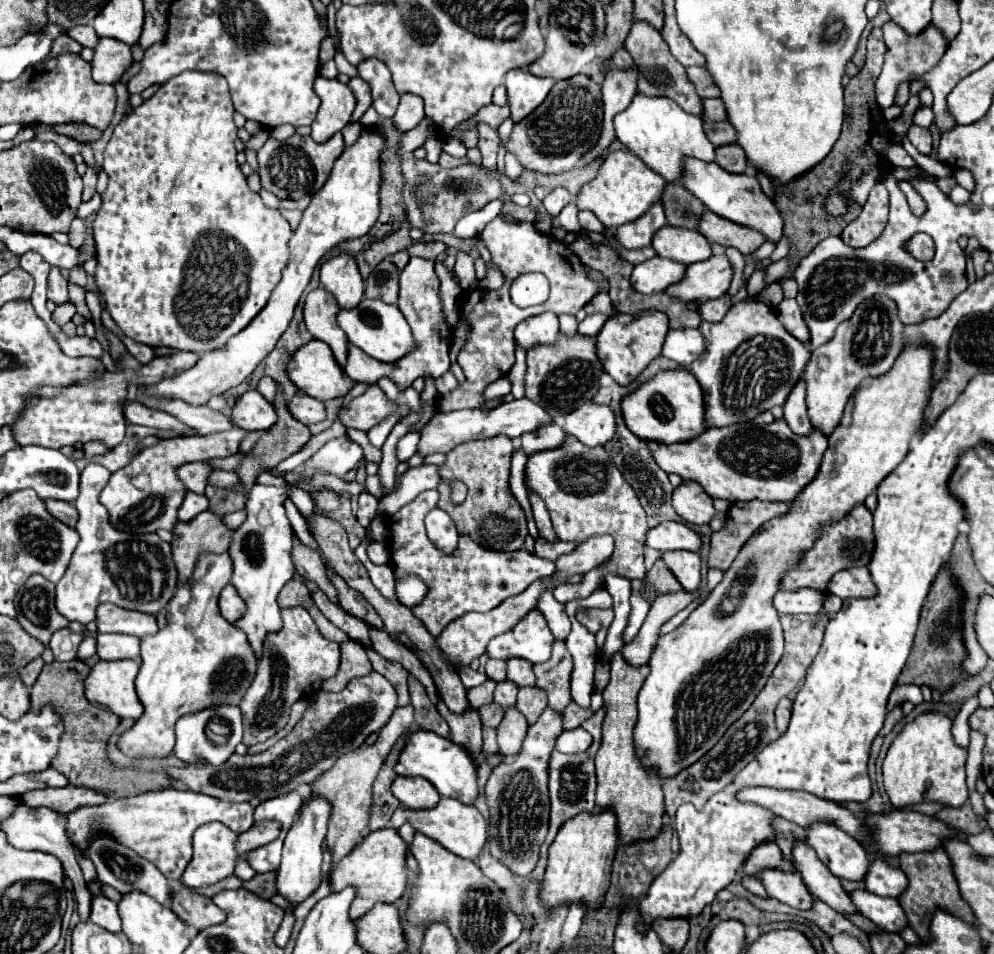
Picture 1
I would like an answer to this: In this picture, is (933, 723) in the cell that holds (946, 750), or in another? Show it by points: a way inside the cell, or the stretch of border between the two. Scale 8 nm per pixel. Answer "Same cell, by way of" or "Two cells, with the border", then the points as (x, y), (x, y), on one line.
Same cell, by way of (946, 744)

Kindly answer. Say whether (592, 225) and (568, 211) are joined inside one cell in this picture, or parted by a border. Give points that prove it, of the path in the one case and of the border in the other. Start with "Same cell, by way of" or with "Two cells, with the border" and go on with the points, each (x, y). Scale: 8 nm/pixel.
Two cells, with the border (580, 211), (578, 213), (578, 219), (582, 229)

